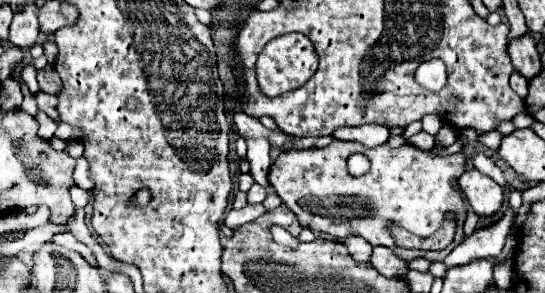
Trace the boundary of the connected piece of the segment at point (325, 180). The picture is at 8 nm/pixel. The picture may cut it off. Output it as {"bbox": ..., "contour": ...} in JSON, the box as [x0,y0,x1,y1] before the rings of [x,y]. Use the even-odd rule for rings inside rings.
{"bbox":[269,140,465,260],"contour":[[[335,140],[325,148],[315,150],[289,150],[281,152],[279,158],[271,164],[269,184],[279,194],[283,204],[299,216],[303,228],[325,232],[343,240],[349,234],[365,238],[369,244],[389,246],[399,258],[427,258],[443,260],[455,246],[465,240],[463,222],[465,208],[463,200],[451,188],[451,180],[457,180],[463,172],[463,154],[451,156],[433,156],[431,152],[419,150],[415,146],[401,146],[391,150],[387,144],[377,148],[367,148],[359,142],[341,142]],[[355,152],[365,154],[371,160],[371,168],[363,176],[351,176],[347,170],[347,158]],[[445,214],[455,214],[455,238],[443,250],[407,250],[395,246],[393,238],[385,230],[389,220],[395,220],[399,226],[417,234],[421,238],[433,236],[445,222]]]}

